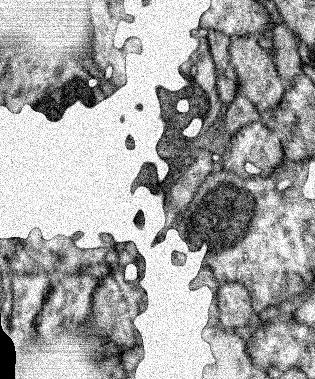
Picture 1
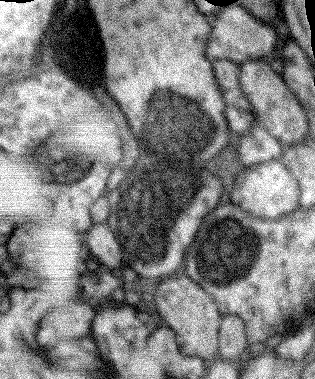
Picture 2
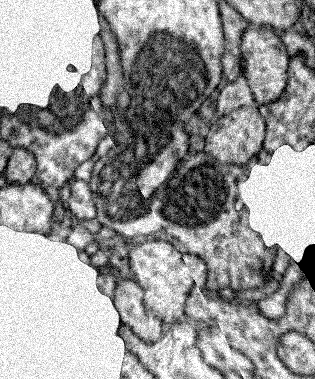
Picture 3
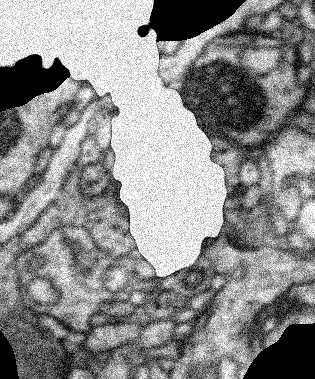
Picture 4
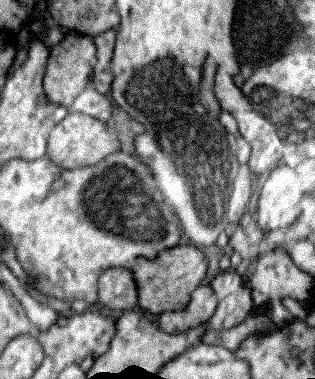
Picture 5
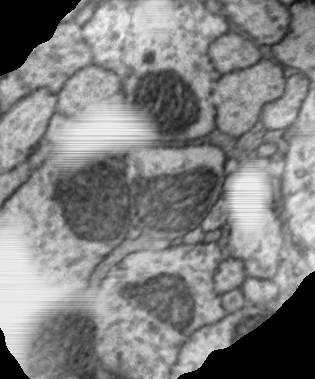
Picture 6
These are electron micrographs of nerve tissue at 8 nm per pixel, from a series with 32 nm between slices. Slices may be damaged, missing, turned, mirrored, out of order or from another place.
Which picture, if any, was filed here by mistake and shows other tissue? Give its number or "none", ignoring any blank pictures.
4

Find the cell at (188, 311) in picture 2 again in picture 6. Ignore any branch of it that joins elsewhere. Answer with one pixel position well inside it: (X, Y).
(239, 96)

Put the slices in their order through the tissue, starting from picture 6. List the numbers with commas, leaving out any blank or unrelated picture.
6, 3, 5, 1, 2

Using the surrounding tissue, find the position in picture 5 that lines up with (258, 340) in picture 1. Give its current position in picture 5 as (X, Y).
(99, 326)

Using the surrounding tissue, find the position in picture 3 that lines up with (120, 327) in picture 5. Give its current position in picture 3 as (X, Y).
(194, 337)

